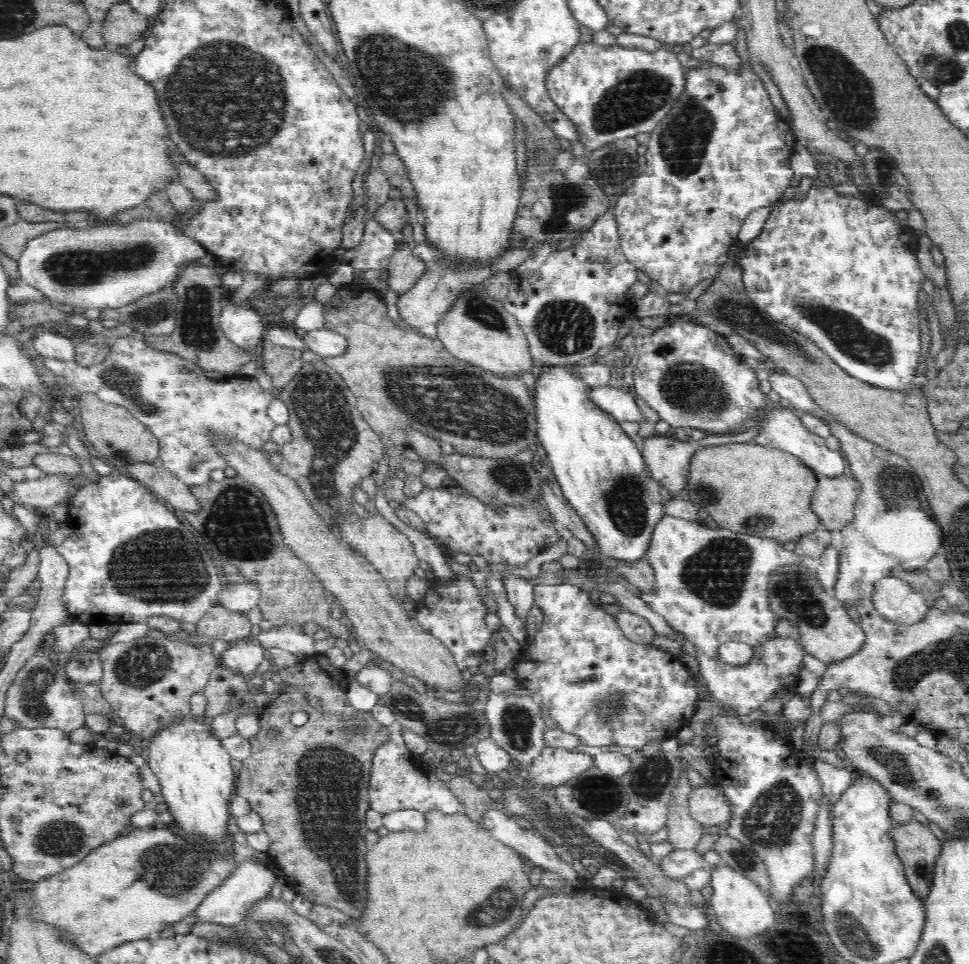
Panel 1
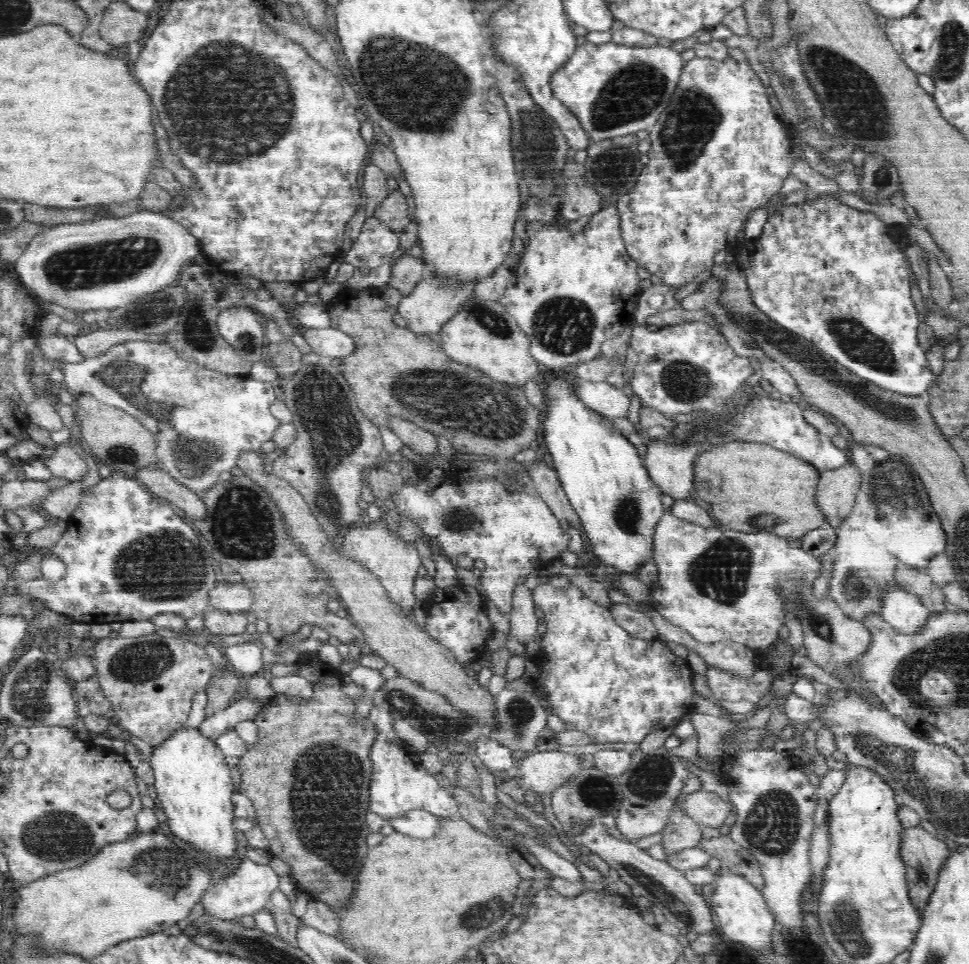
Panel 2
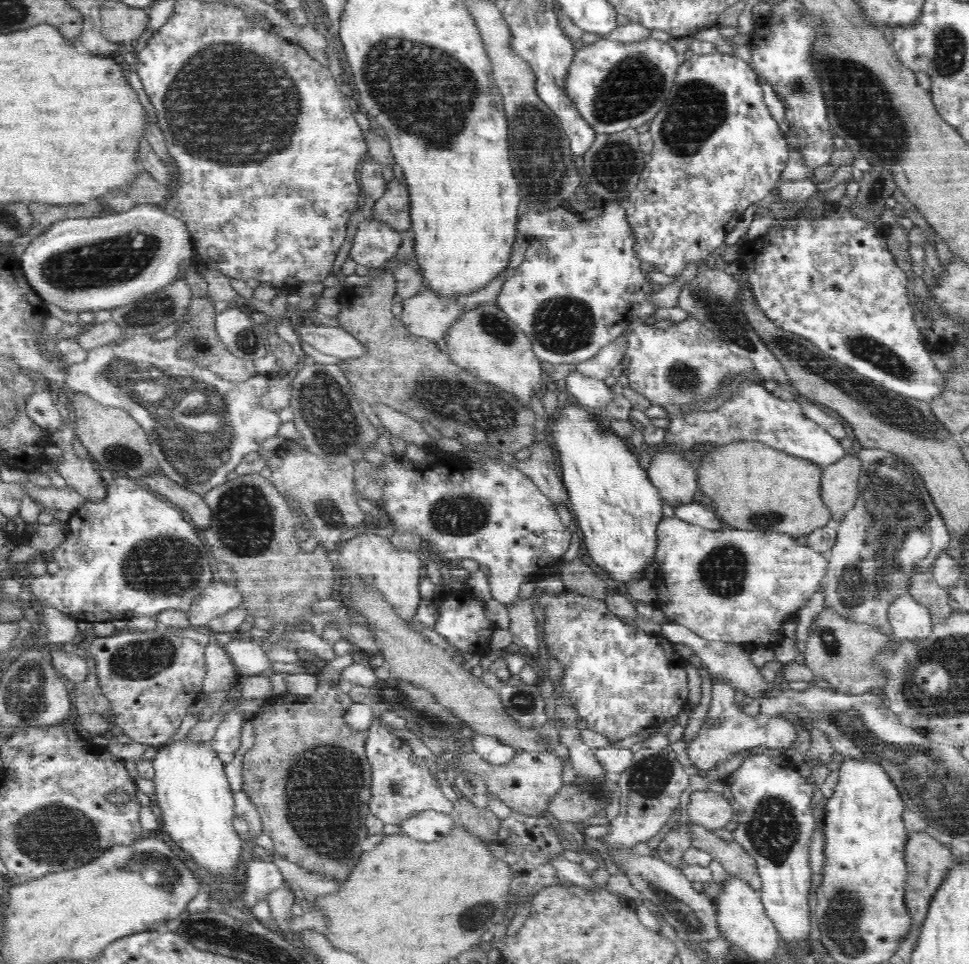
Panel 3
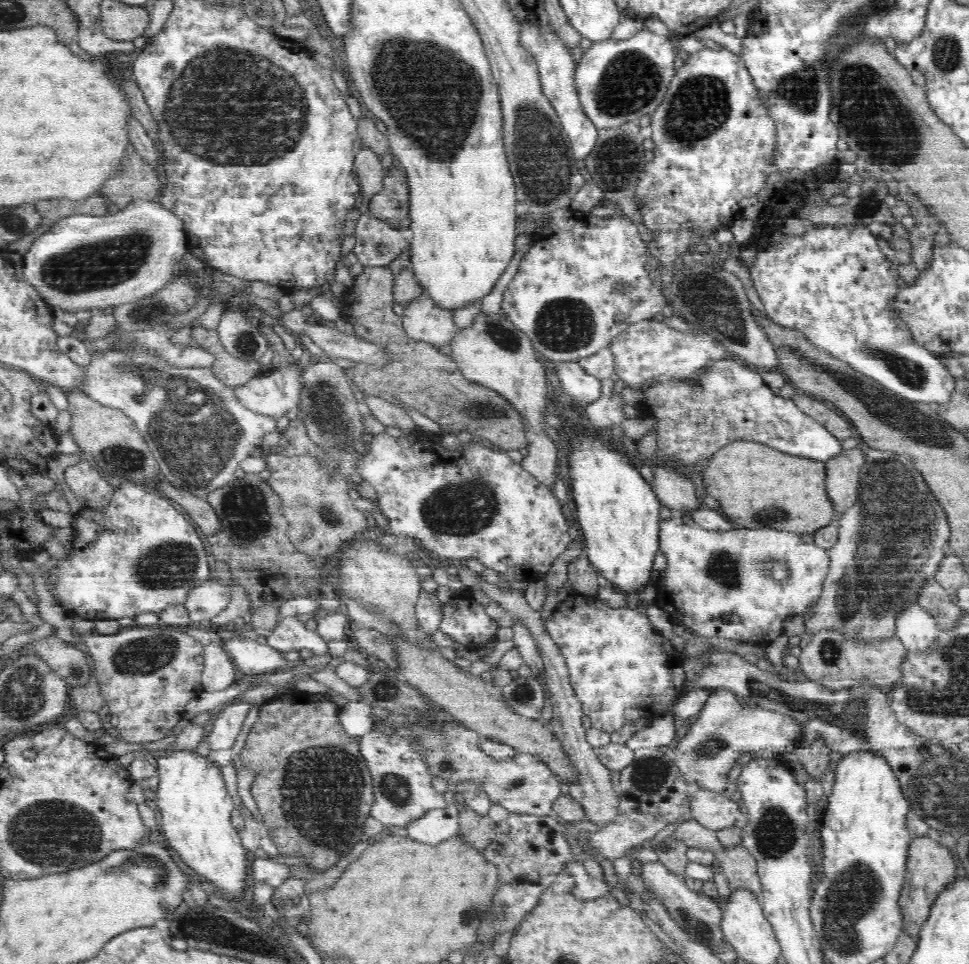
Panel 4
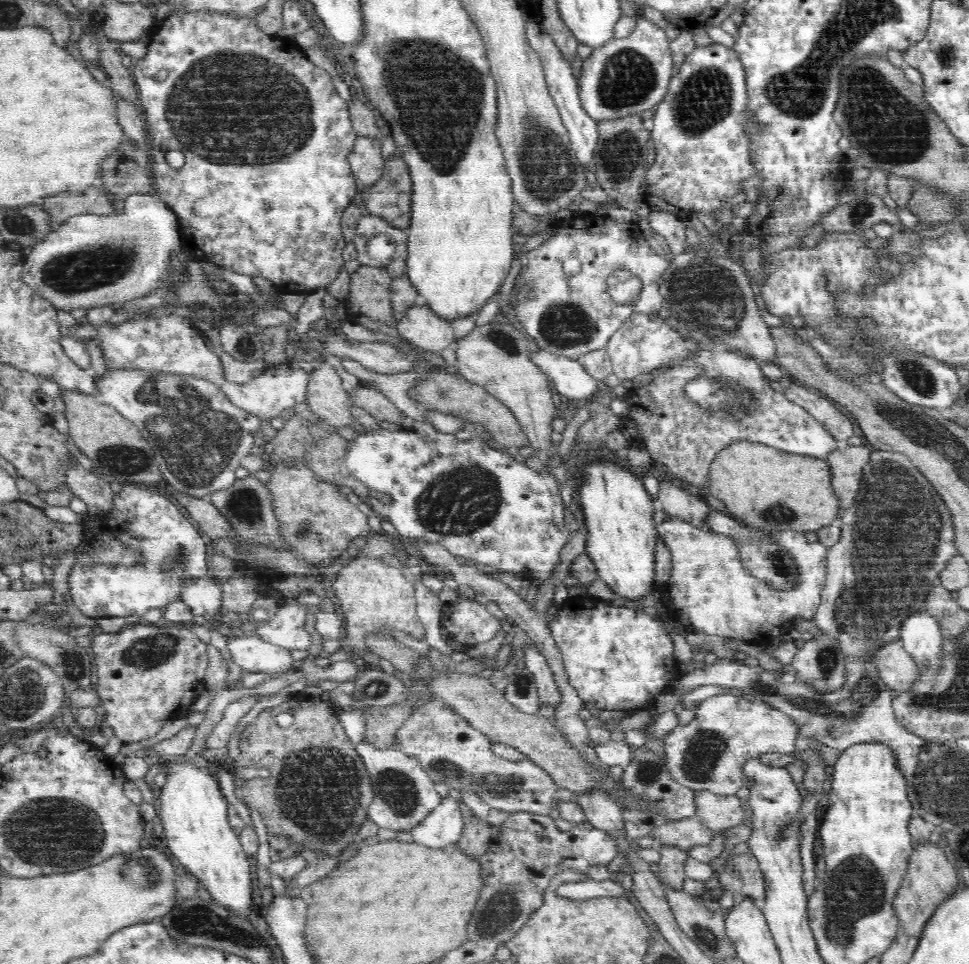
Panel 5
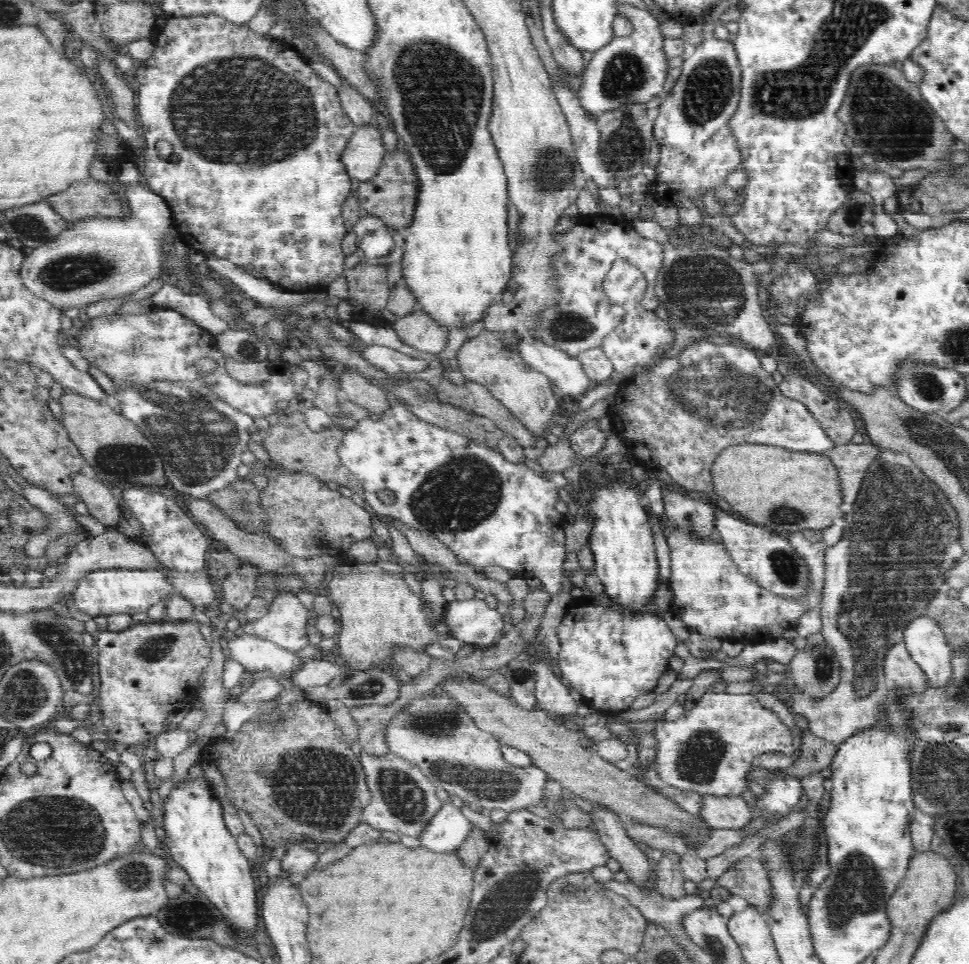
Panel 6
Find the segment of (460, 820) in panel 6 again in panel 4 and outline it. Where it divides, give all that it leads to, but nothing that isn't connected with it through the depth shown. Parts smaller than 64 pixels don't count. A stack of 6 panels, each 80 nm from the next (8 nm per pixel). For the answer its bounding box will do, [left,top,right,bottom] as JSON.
[406,791,460,844]

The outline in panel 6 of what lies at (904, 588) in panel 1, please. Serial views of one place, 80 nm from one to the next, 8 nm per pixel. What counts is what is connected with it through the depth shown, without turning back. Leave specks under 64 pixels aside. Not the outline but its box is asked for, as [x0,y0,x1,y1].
[903,616,952,688]

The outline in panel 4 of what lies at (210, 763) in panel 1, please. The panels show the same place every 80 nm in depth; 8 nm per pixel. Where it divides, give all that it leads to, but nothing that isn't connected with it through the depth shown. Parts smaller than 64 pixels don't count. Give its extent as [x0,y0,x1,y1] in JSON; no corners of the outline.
[151,749,246,898]

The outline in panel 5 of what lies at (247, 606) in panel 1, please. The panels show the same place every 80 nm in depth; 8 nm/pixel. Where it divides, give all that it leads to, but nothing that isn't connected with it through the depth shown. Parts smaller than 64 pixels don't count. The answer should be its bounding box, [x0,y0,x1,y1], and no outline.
[181,578,222,623]

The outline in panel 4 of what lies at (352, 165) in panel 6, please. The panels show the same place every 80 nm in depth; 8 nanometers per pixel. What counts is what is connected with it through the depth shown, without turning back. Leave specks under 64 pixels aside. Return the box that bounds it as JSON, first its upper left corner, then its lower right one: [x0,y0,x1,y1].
[353,144,385,215]

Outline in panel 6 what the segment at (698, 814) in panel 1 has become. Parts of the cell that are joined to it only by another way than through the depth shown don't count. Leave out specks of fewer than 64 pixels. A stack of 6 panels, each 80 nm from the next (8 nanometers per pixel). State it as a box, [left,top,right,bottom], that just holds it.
[700,797,753,829]

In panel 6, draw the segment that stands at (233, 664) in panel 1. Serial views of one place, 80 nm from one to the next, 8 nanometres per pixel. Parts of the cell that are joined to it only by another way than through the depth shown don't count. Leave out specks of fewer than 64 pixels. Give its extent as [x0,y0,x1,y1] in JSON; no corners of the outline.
[228,633,306,676]

